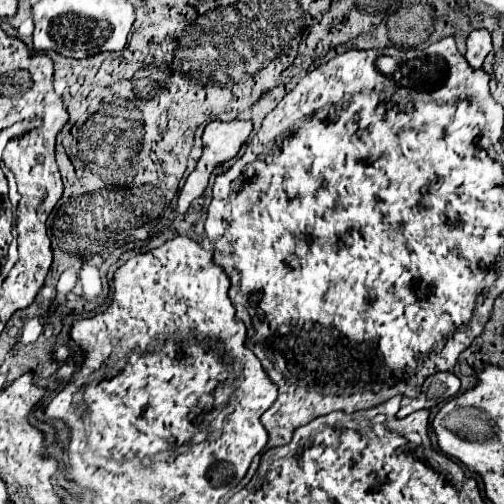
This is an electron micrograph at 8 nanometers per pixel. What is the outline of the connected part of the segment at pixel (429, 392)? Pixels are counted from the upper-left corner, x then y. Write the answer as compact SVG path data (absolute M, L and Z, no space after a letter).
M437 372L433 376L429 376L423 384L423 392L413 398L413 400L407 400L401 410L397 412L397 418L403 418L403 416L409 416L417 410L423 410L423 408L435 408L439 406L441 402L445 402L447 398L455 396L461 388L461 380L453 374L453 372Z

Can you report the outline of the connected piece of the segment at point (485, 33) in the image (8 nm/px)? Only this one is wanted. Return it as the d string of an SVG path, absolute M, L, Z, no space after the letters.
M485 28L473 30L467 38L467 54L465 54L467 62L473 68L481 68L481 64L489 52L491 52L491 32Z

